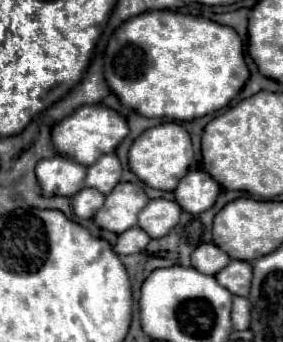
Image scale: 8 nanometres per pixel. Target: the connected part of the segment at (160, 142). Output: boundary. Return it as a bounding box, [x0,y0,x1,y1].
[130,123,192,191]

